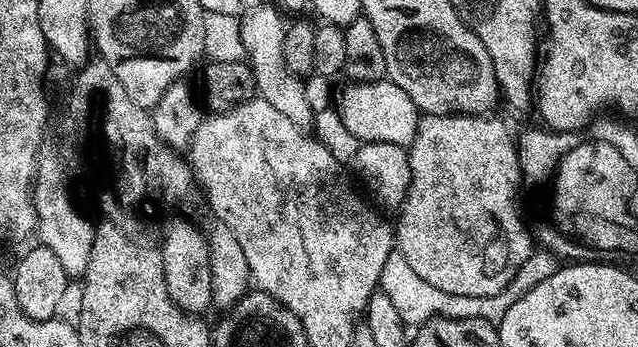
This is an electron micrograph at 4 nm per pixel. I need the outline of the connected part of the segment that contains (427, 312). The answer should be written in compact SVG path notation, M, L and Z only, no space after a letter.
M539 249L524 261L521 269L517 269L509 285L501 289L499 293L493 293L493 297L457 297L453 293L445 293L441 289L436 289L435 286L429 285L429 281L421 281L421 277L413 273L405 257L392 253L385 261L385 269L381 269L379 287L388 295L389 300L393 301L393 306L401 318L411 325L428 323L430 319L484 319L498 325L501 317L509 313L509 305L513 305L513 301L525 297L525 293L529 293L533 285L545 281L545 277L559 270L560 266L560 260L550 251Z

